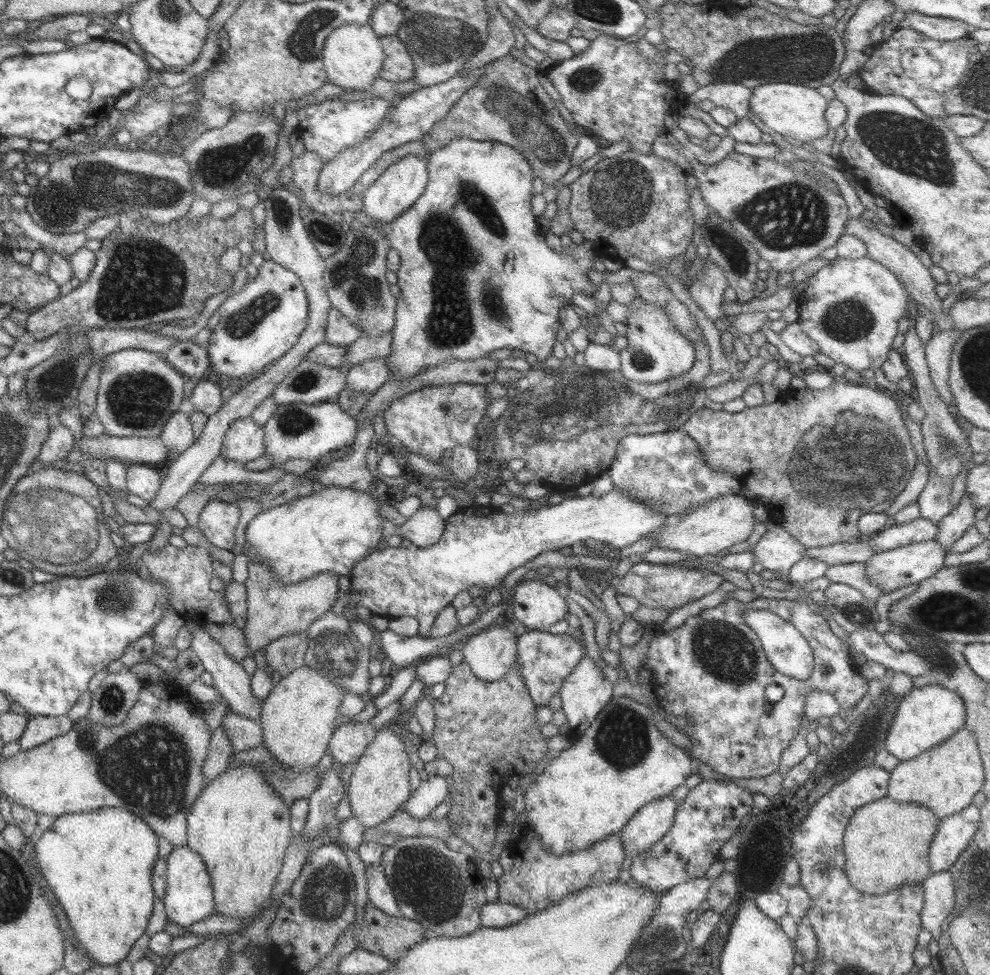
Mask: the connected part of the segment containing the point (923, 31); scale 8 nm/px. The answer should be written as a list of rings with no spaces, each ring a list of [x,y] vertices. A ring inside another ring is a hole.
[[[915,12],[905,13],[905,18],[897,23],[898,27],[911,29],[933,41],[953,41],[970,38],[972,27],[951,18],[924,16]]]

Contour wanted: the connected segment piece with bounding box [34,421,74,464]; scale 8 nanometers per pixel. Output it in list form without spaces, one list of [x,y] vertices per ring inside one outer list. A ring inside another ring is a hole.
[[[59,423],[50,424],[47,438],[41,444],[41,448],[34,458],[41,464],[49,464],[55,460],[65,460],[69,451],[73,449],[73,436],[65,426]]]

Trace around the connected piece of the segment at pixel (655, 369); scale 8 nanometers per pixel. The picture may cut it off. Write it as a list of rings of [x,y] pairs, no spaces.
[[[641,301],[635,311],[629,311],[629,315],[622,323],[627,328],[625,338],[627,345],[618,351],[618,373],[630,381],[638,383],[659,383],[671,377],[677,377],[685,371],[689,371],[694,359],[693,347],[689,341],[667,319],[667,315],[657,305]]]

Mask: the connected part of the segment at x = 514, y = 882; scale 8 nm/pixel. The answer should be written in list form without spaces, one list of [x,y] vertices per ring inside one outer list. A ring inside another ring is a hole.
[[[525,827],[517,839],[508,840],[505,848],[513,863],[498,877],[498,900],[521,908],[527,914],[542,911],[583,887],[617,881],[621,862],[625,858],[617,833],[603,837],[583,850],[555,856],[545,852],[539,837]]]

